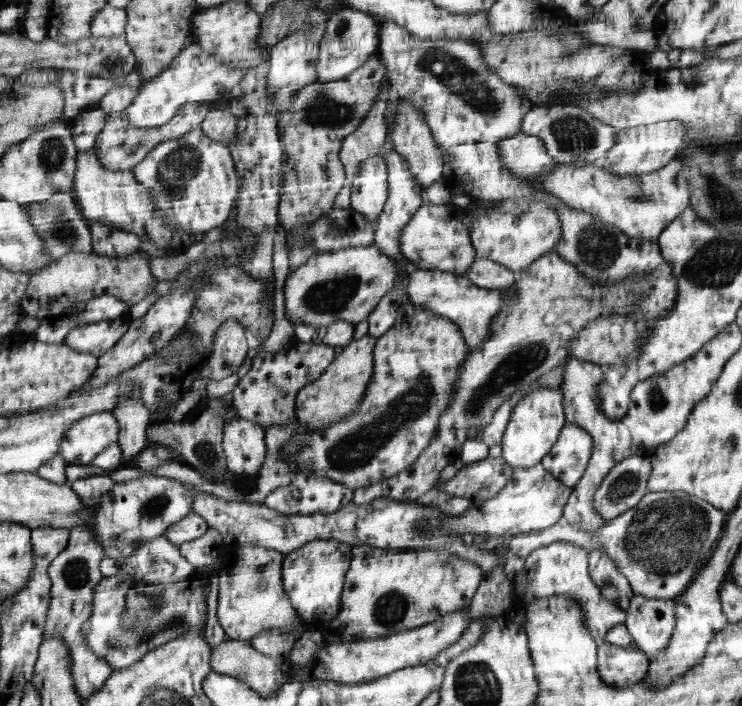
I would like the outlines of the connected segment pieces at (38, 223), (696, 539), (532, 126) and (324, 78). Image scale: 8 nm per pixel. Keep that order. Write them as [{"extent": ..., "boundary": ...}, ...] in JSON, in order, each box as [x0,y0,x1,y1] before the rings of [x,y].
[{"extent":[26,192,94,264],"boundary":[[[66,192],[54,193],[54,197],[42,203],[30,203],[26,205],[29,210],[30,222],[34,230],[45,241],[47,253],[51,258],[49,264],[55,263],[64,257],[65,254],[73,252],[94,253],[93,234],[90,220],[81,214],[80,208],[73,196],[66,195]]]},{"extent":[485,491,724,601],"boundary":[[[682,491],[647,492],[633,509],[606,522],[597,532],[584,532],[576,524],[558,522],[548,529],[491,536],[485,547],[492,549],[503,544],[508,554],[524,559],[533,550],[554,542],[571,542],[588,552],[602,549],[629,579],[635,596],[676,601],[692,584],[701,563],[713,552],[724,528],[724,516],[724,511],[714,508],[705,499]]]},{"extent":[520,105,617,166],"boundary":[[[538,105],[525,114],[520,132],[537,136],[544,141],[546,152],[555,162],[575,166],[603,161],[616,141],[617,130],[609,124],[595,119],[586,109],[576,105]]]},{"extent":[318,6,381,82],"boundary":[[[348,6],[333,12],[324,37],[321,38],[318,82],[332,82],[348,77],[368,61],[368,58],[378,50],[378,32],[381,32],[378,21],[372,13]]]}]

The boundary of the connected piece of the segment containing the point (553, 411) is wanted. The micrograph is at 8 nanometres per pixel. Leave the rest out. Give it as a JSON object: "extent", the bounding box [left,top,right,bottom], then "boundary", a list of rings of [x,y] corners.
{"extent":[501,386,567,468],"boundary":[[[541,386],[532,393],[527,394],[516,408],[507,422],[507,429],[502,440],[501,457],[513,467],[530,468],[541,464],[546,456],[553,450],[561,431],[567,424],[564,409],[564,390],[559,386]]]}

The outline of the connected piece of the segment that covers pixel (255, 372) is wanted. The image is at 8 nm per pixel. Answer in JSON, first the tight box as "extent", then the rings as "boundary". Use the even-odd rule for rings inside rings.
{"extent":[232,336,335,426],"boundary":[[[292,336],[285,347],[278,352],[260,350],[253,358],[248,373],[239,379],[232,390],[233,406],[240,418],[260,426],[287,426],[297,422],[297,394],[301,388],[317,381],[329,364],[335,359],[333,347],[316,343],[302,343]]]}

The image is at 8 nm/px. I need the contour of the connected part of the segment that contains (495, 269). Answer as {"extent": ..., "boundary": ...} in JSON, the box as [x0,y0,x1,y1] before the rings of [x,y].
{"extent":[465,257,517,290],"boundary":[[[477,257],[469,266],[469,272],[465,274],[465,277],[478,287],[488,288],[488,290],[504,290],[514,285],[517,279],[515,273],[489,258]]]}

